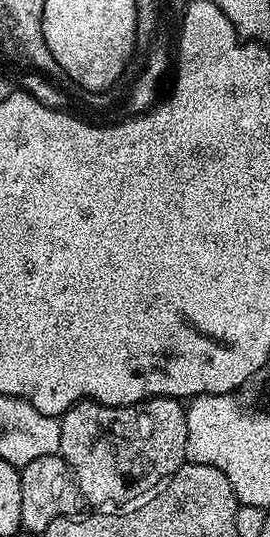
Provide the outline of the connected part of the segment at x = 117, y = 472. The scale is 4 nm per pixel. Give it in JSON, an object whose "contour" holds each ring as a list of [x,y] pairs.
{"contour":[[[149,397],[146,401],[138,401],[135,405],[101,405],[97,401],[80,401],[78,405],[73,406],[63,412],[59,418],[61,427],[61,443],[59,444],[58,456],[66,461],[71,469],[71,474],[75,476],[77,487],[81,491],[84,502],[91,507],[127,507],[132,501],[137,499],[137,495],[145,495],[154,485],[160,481],[172,477],[182,465],[187,461],[187,452],[185,443],[187,442],[187,411],[182,400],[174,397]]]}

